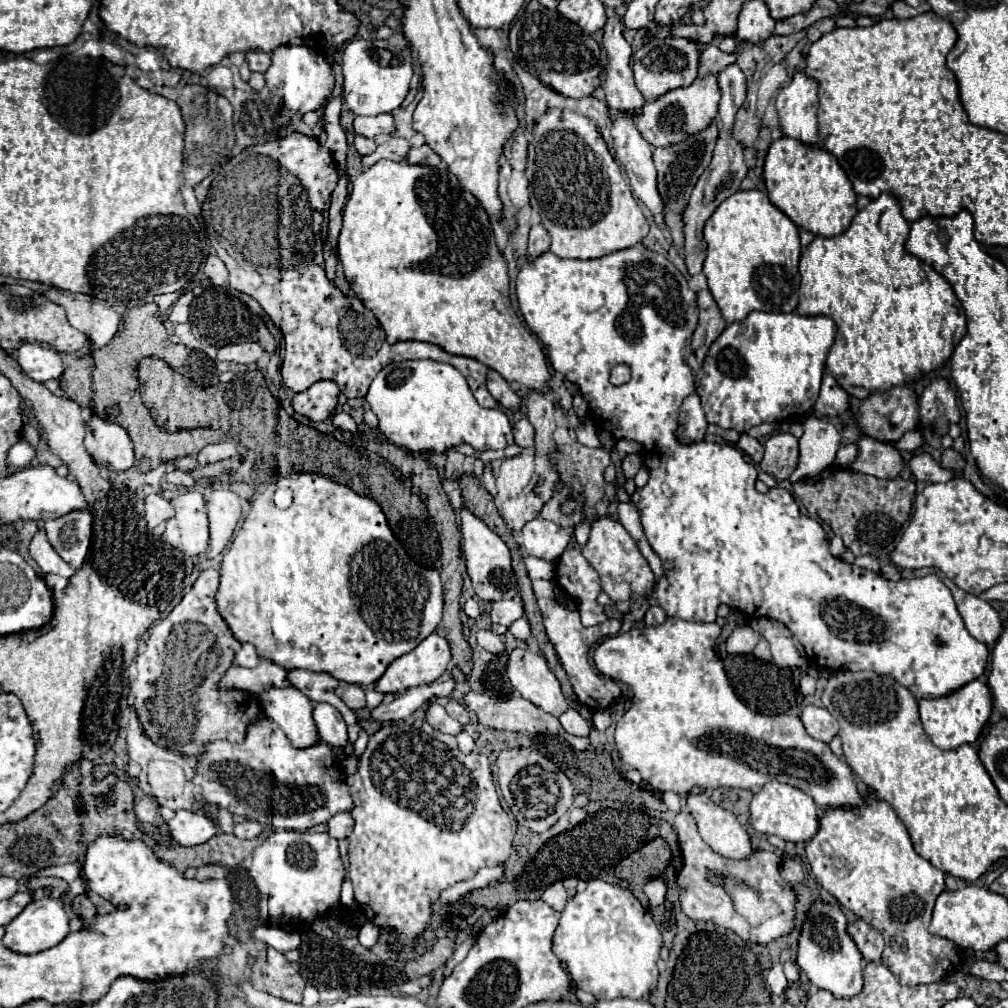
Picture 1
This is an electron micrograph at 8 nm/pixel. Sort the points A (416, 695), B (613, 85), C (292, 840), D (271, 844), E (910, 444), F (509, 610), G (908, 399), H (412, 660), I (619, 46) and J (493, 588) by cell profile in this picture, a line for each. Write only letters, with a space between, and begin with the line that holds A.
A
B I
C D
E
F
G
H
J

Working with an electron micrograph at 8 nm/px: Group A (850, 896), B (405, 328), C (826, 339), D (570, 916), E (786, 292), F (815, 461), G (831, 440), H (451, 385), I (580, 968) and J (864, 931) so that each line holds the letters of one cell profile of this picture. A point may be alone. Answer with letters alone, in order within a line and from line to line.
A
B
C
D I
E
F G
H
J

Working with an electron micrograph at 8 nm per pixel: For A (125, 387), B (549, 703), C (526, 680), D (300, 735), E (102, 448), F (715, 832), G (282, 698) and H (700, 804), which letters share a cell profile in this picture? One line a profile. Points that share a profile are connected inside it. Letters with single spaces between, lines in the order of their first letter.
A
B C
D G
E
F H

